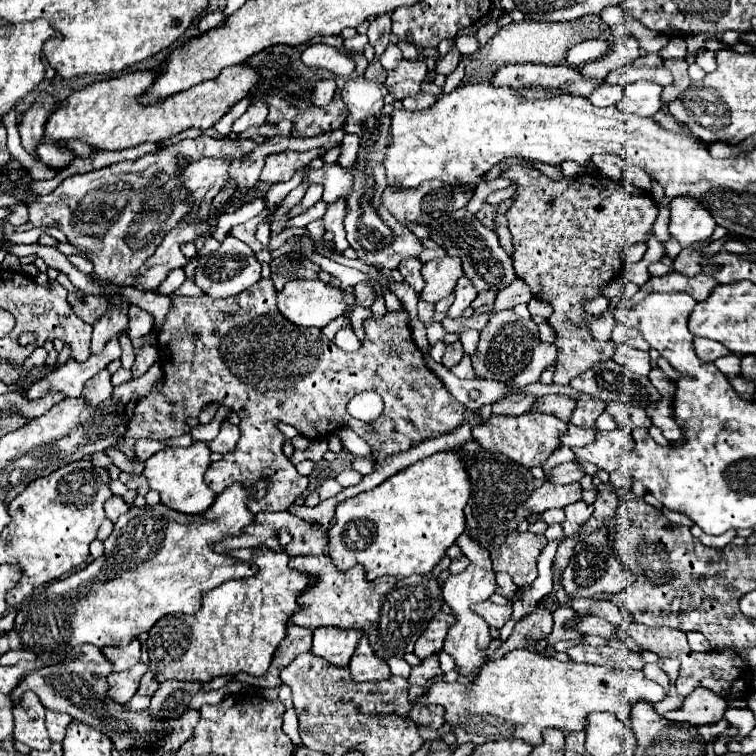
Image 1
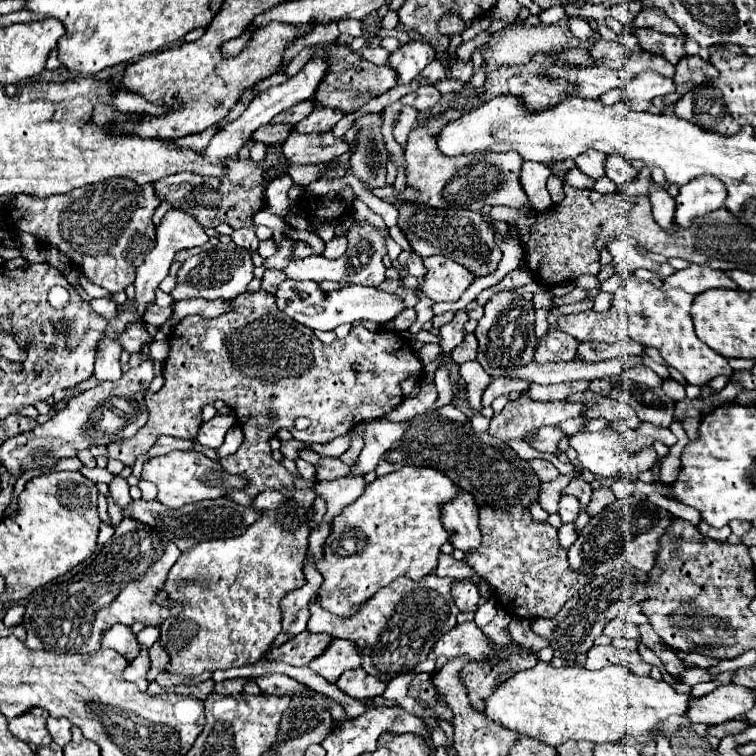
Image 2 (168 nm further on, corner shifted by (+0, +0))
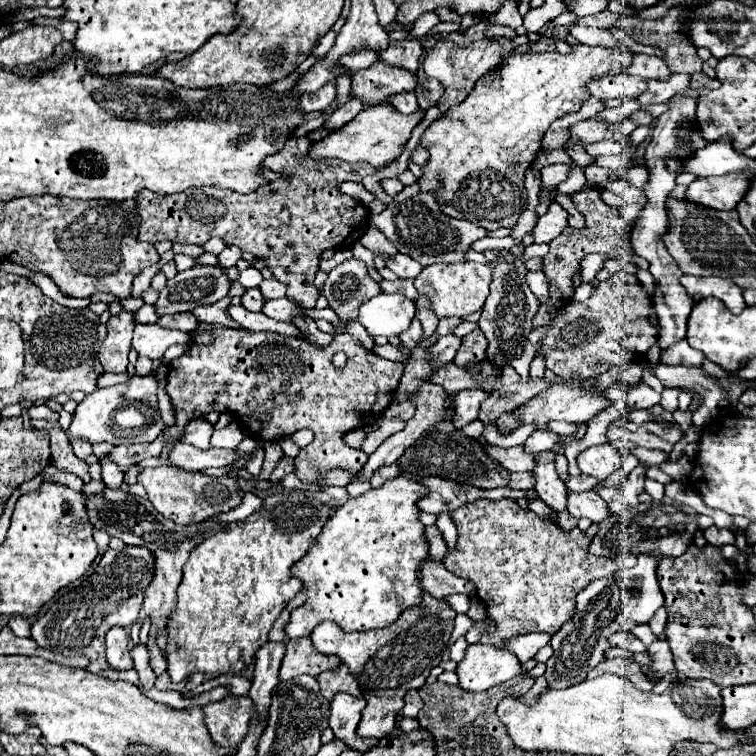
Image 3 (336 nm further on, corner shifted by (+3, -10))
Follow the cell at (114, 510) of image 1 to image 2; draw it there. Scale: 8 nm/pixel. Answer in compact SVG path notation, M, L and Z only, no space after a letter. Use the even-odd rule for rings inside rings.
M115 477L115 479L113 479L113 483L109 485L109 495L115 499L115 503L121 507L121 511L127 509L129 503L131 503L129 485L127 485L127 481L121 479L121 477Z

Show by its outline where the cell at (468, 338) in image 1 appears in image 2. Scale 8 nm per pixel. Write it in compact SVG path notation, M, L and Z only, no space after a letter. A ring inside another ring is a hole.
M477 360L460 364L459 374L466 381L467 401L469 405L480 411L482 409L482 394L490 382L490 376L484 371Z

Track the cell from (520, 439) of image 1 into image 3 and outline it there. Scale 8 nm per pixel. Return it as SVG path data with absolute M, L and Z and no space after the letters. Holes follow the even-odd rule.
M572 381L572 383L556 383L542 391L540 395L532 397L526 401L526 405L520 407L520 417L514 417L514 413L506 413L500 417L500 427L514 431L522 423L536 423L538 429L546 429L550 421L568 421L568 423L584 423L590 421L596 413L604 411L610 405L610 401L604 397L604 393L594 389L594 383L582 381Z

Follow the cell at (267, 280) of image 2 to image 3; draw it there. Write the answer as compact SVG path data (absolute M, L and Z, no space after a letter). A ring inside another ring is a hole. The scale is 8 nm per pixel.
M258 287L246 289L246 293L242 295L242 307L246 307L248 311L260 311L262 305L264 305L264 297L260 295Z

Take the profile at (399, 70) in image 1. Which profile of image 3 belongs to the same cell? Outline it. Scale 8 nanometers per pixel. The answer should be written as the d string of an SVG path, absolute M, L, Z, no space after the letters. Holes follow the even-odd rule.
M404 39L400 43L390 45L386 51L382 51L380 59L386 61L388 65L404 67L404 69L416 73L418 71L418 63L420 63L420 55L422 55L420 39Z

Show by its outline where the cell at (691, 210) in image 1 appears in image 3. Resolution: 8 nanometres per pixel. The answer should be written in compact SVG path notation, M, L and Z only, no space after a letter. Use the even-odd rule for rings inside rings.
M750 171L726 173L718 177L698 177L690 183L686 199L710 209L730 211L742 201L753 177L754 174Z

